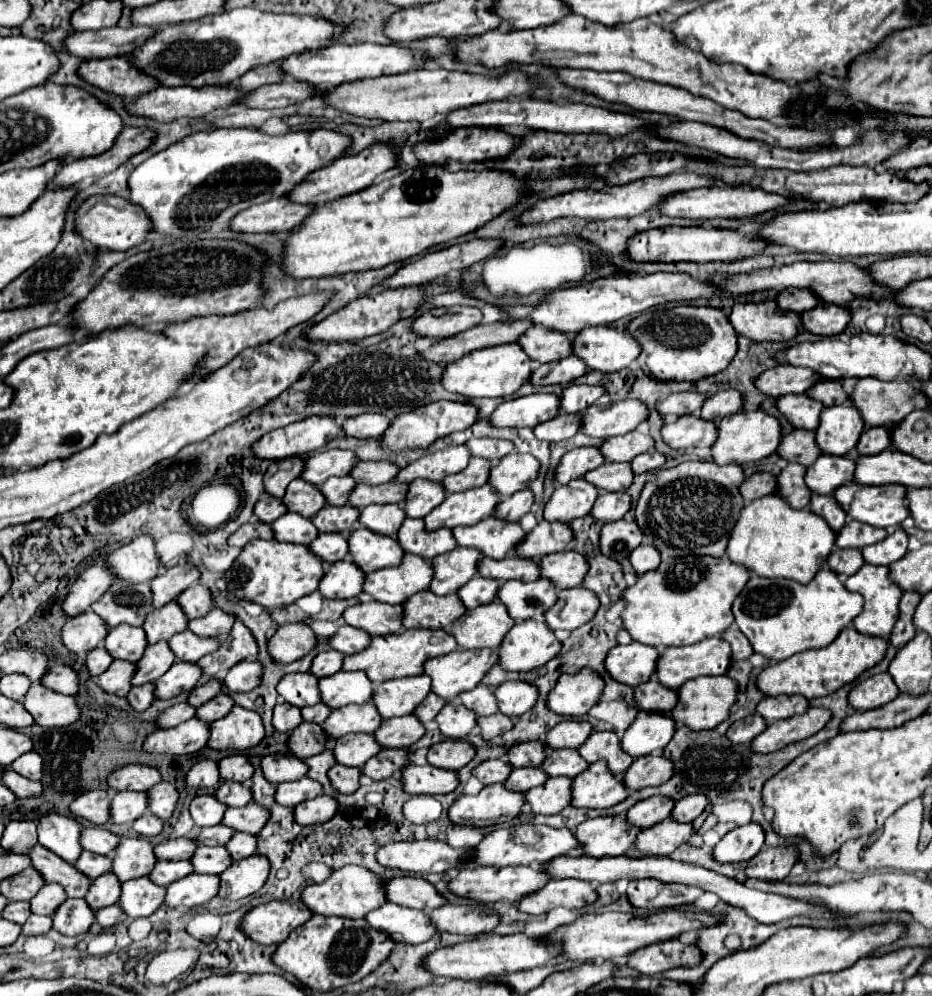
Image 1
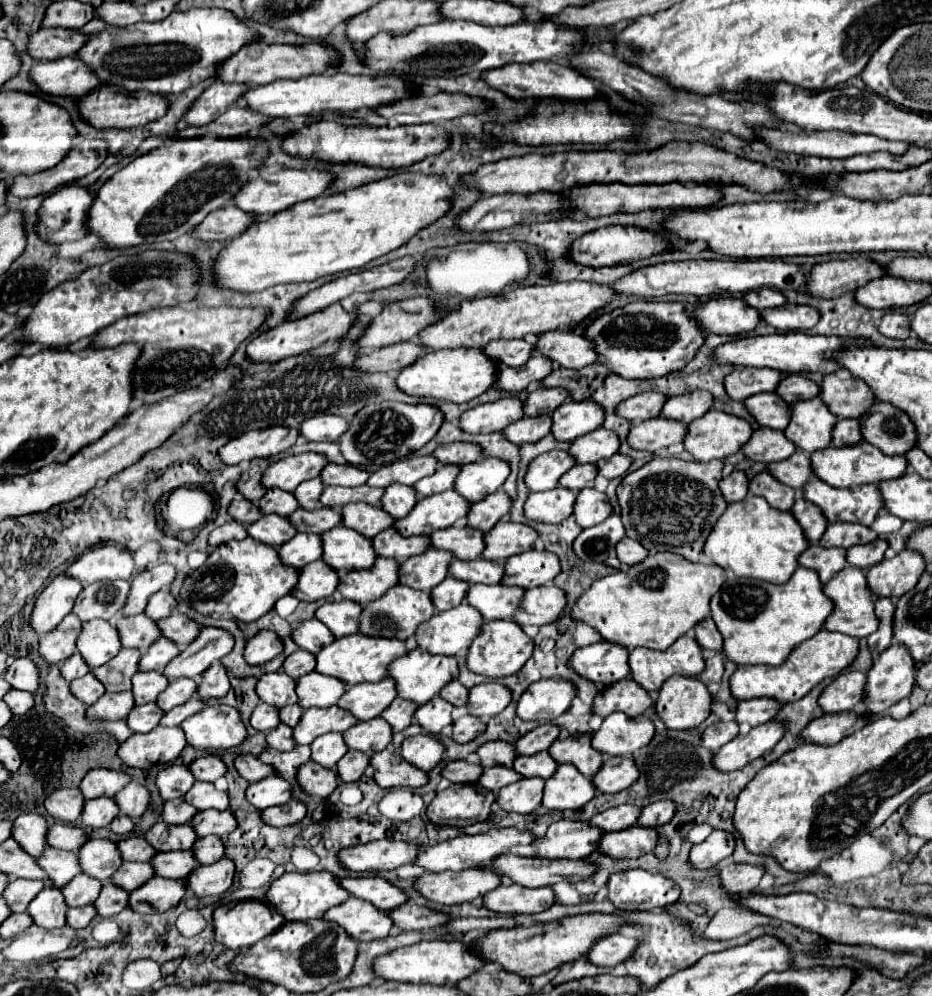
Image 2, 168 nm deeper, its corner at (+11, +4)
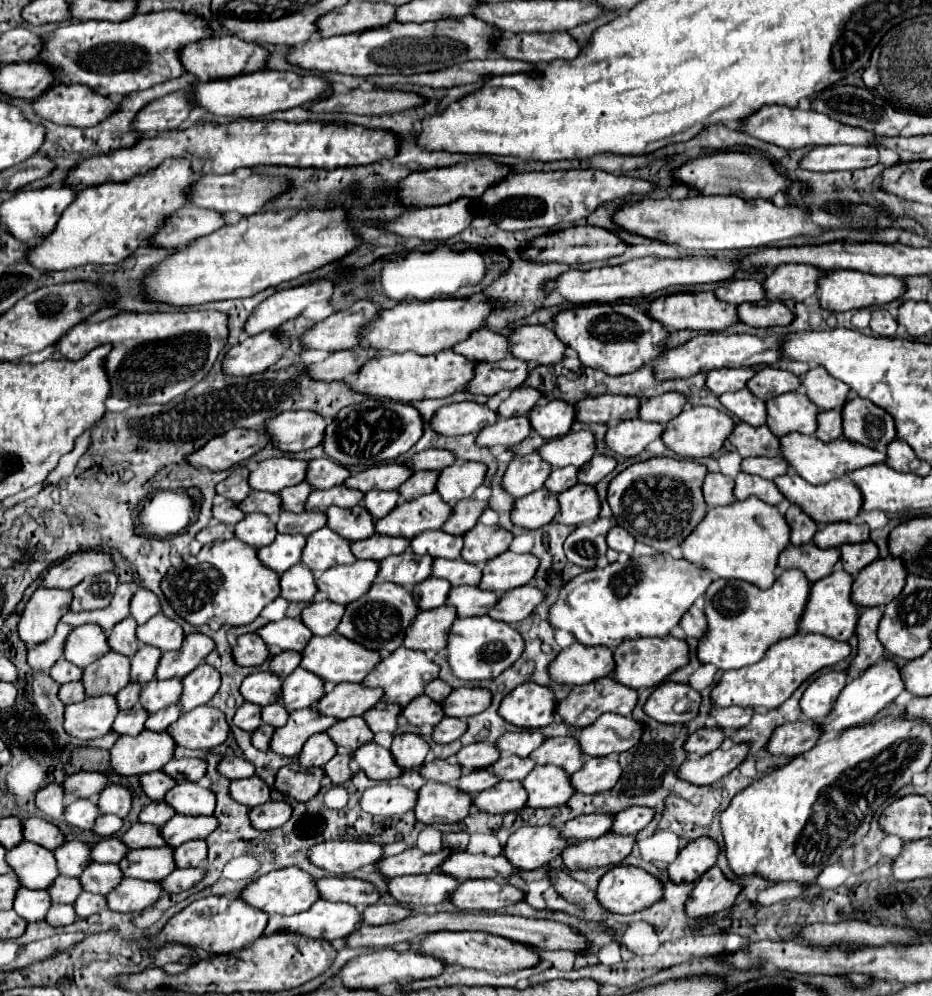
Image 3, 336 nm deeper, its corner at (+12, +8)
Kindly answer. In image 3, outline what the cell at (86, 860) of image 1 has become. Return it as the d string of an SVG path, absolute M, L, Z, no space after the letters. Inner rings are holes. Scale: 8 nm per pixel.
M22 841L18 847L10 849L6 861L12 865L22 887L28 889L48 889L48 885L52 885L52 881L60 875L54 851L30 841Z

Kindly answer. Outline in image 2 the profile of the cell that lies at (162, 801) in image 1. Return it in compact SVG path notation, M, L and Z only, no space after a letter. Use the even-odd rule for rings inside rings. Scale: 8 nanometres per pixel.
M131 781L113 799L115 799L119 811L123 811L123 815L127 815L131 819L139 819L149 805L149 791L143 785Z

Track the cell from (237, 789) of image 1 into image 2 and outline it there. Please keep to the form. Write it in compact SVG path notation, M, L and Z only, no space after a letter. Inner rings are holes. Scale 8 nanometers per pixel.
M195 781L193 787L187 791L185 801L193 805L197 811L205 809L225 811L229 807L229 797L225 797L225 791L217 791L213 783L199 783L199 781Z

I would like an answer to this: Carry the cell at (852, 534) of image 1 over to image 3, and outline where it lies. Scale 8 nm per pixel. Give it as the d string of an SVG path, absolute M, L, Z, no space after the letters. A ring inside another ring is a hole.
M838 521L838 523L828 523L824 525L816 535L814 543L820 549L828 547L840 547L844 543L860 543L870 539L870 529L868 525L858 525L858 523L848 523L848 521Z

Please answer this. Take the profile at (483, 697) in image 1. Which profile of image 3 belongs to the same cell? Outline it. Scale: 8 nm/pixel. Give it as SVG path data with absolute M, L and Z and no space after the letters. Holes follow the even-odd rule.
M434 679L434 681L430 681L428 685L426 685L426 695L428 697L432 697L436 703L442 703L444 701L444 697L448 697L448 693L452 691L452 687L448 685L448 683L444 683L442 679Z

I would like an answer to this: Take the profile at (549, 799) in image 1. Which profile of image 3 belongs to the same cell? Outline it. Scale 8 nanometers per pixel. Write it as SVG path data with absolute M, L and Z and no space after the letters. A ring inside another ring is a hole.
M500 781L498 785L474 797L474 805L494 815L518 811L526 807L526 801L528 801L528 793L524 791L522 781Z

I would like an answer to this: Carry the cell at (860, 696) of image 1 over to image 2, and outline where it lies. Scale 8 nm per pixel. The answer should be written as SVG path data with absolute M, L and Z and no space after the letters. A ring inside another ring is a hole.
M861 671L841 673L823 689L817 699L817 705L823 709L823 713L861 711L865 681L867 675Z

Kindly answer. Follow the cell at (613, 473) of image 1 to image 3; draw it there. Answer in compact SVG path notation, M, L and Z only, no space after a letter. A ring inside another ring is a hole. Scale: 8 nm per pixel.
M568 467L554 469L550 473L550 477L548 477L548 481L544 483L544 487L550 489L550 491L554 491L554 493L562 493L564 489L570 489L572 485L578 483L576 481L576 473L578 473L578 469L568 469Z

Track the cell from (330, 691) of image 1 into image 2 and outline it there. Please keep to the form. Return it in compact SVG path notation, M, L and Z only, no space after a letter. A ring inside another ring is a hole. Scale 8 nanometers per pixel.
M307 673L297 679L297 705L301 709L309 707L331 707L345 693L345 683L335 677L325 677L321 673Z

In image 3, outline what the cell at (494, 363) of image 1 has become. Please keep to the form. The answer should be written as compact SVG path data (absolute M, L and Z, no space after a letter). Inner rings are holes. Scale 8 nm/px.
M444 349L428 357L418 353L380 353L376 359L368 361L360 369L356 381L352 383L352 389L404 403L420 399L444 399L456 391L462 391L468 385L468 381L472 381L472 373L474 363L452 349Z

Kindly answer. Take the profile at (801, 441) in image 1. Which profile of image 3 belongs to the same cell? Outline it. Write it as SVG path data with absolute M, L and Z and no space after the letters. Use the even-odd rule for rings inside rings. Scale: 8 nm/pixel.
M742 421L736 423L732 435L726 439L724 445L728 451L736 451L742 457L776 457L780 455L780 439L766 427L752 427L744 425Z

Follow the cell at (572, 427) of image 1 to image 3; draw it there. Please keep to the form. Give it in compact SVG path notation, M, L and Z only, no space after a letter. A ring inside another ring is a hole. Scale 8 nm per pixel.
M510 417L498 419L494 425L488 425L476 435L476 443L484 447L514 447L524 441L532 433L532 425L528 417Z

